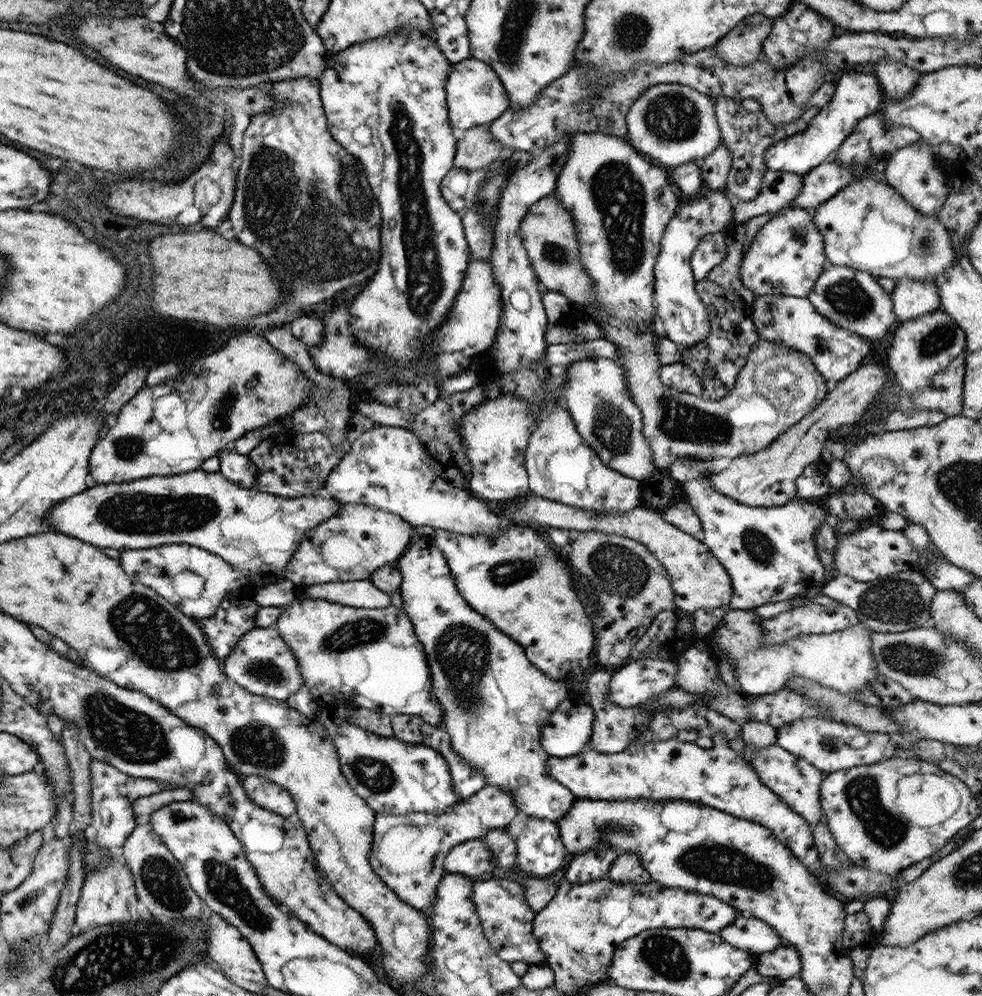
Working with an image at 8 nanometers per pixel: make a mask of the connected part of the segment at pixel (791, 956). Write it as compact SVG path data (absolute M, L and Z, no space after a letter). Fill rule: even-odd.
M790 946L774 948L771 952L751 955L753 967L761 976L783 980L797 976L800 971L800 960L796 949Z

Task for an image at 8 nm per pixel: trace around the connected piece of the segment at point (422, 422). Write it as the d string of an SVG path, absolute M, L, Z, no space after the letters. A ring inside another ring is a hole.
M476 385L470 390L452 393L445 399L435 400L431 406L425 407L415 418L408 420L408 424L405 424L405 430L413 432L425 448L425 452L429 454L429 461L434 467L437 479L467 492L471 476L470 464L465 456L466 450L460 445L461 433L457 431L458 420L468 413L472 406L481 404L485 399L489 399L488 394Z

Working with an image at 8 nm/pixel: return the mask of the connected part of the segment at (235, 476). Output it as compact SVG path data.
M230 447L219 450L216 457L219 459L219 472L231 482L244 489L254 489L253 463L246 455L237 454Z

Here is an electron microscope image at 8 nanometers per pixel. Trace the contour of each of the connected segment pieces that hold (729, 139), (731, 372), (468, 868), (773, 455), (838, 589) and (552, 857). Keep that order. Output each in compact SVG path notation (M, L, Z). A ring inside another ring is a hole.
M825 82L815 90L804 106L804 113L800 118L791 120L787 125L771 124L762 112L746 111L738 98L722 97L721 95L711 98L720 132L720 142L726 146L731 157L731 168L727 172L723 188L729 196L739 201L756 198L759 187L761 187L763 173L767 171L763 162L763 153L779 140L805 130L810 125L811 119L831 100L835 88L834 83Z
M705 278L696 281L695 290L700 301L705 305L710 329L705 340L682 348L677 362L699 377L699 384L701 384L699 396L708 401L716 401L723 399L734 388L737 374L745 365L749 351L758 339L758 334L750 319L751 310L735 296L729 296L724 288ZM684 356L688 358L687 363L683 363Z
M477 838L457 844L447 851L443 868L446 873L455 872L475 879L493 877L496 876L495 864L489 859L491 852L487 850L485 842Z
M875 359L864 361L847 377L832 383L825 398L808 412L797 424L791 426L765 448L750 455L731 459L730 465L716 474L711 474L710 485L723 496L749 506L749 508L783 506L796 498L795 481L809 464L819 461L820 447L828 436L841 425L854 425L863 420L867 408L873 406L879 392L889 384L893 374Z
M916 570L882 576L871 582L859 582L845 575L831 576L821 583L820 594L842 602L858 616L858 622L875 632L905 632L915 628L933 627L930 602L936 589L927 577Z
M527 816L527 823L521 828L515 840L517 870L529 877L547 877L554 873L563 860L564 847L556 823L547 819Z

